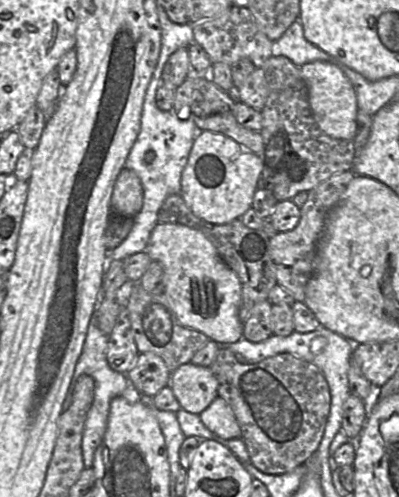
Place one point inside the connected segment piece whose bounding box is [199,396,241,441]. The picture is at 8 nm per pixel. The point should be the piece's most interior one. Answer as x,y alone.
218,417

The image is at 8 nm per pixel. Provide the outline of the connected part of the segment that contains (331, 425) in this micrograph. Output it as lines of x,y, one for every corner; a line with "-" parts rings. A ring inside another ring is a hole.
320,324
316,330
308,333
299,333
297,331
293,331
288,336
271,335
266,340
259,343
250,342
242,337
234,343
219,345
231,350
236,355
237,360
243,364
255,364
263,361
266,358
281,353
289,353
296,358
316,365
320,369
328,383
331,401
330,412
326,422
324,434
319,447
316,450
316,454
320,462
326,462
326,464
329,464
329,447
337,432
341,430
343,405
350,394
348,371
351,362
352,350
354,349
355,344
360,343
351,342
345,337
333,332
330,329
327,329
326,327
323,327

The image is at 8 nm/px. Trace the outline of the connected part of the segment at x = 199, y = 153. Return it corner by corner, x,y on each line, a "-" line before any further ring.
203,131
182,173
181,195
197,217
216,225
227,224
252,208
262,170
262,159
249,148
221,133

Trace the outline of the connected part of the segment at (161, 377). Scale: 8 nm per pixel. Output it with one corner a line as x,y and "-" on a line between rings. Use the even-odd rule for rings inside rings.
140,353
126,376
130,385
138,392
154,397
169,385
171,372
160,356
154,353

